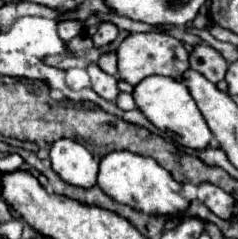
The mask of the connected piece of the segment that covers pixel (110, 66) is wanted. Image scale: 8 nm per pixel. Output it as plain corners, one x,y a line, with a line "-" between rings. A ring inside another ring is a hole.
106,53
100,57
98,67
108,73
108,75
116,75
116,53

